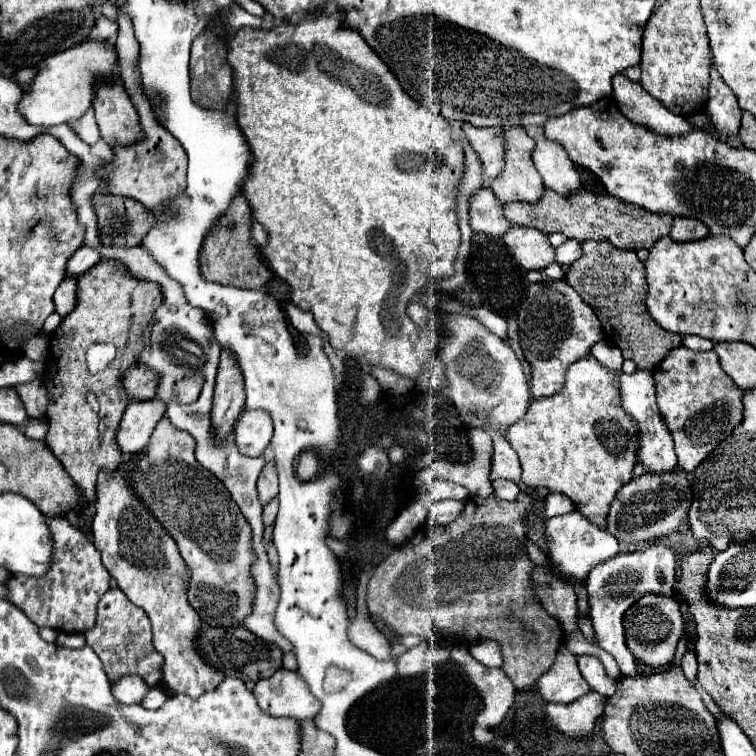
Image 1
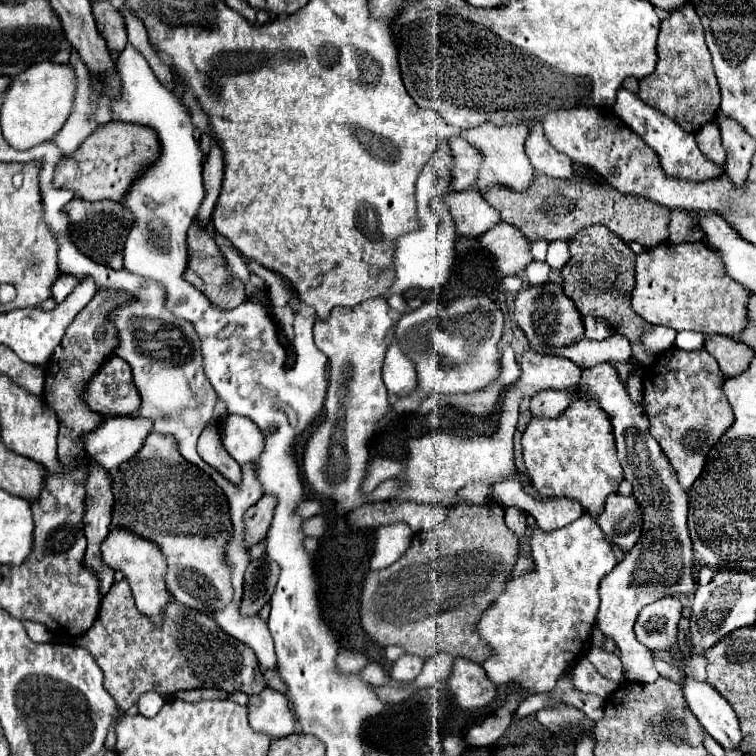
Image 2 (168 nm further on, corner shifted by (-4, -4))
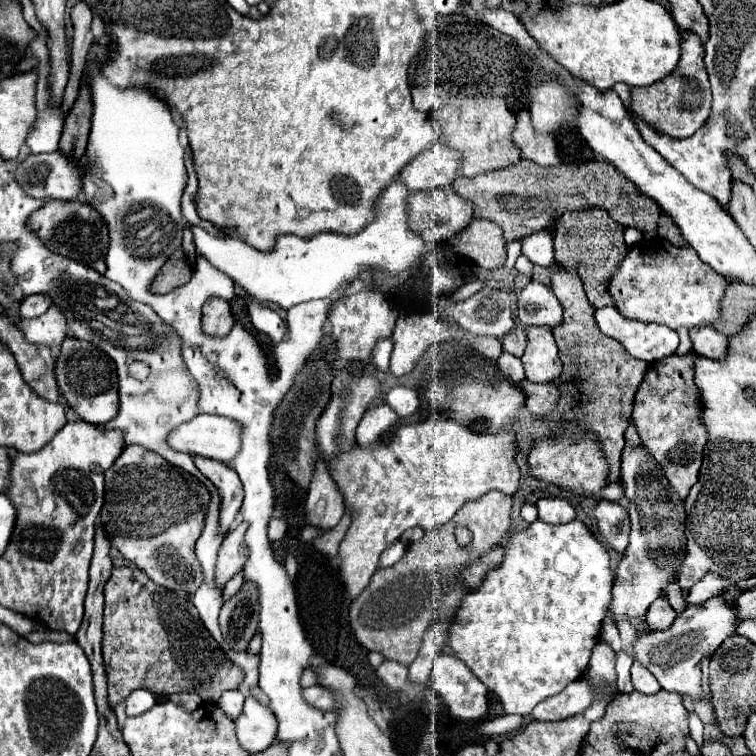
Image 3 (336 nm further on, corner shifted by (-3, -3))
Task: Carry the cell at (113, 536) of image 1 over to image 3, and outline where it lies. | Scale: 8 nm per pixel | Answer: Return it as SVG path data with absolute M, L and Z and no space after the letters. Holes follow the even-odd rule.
M177 693L177 695L171 695L169 699L173 699L173 703L179 703L181 707L185 707L189 711L203 705L203 699L197 693Z

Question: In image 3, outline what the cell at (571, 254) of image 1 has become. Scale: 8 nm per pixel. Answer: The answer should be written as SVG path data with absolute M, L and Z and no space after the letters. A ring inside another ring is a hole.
M549 231L533 233L525 239L521 239L523 255L529 257L535 265L549 267L555 263L555 247L553 247L553 235Z

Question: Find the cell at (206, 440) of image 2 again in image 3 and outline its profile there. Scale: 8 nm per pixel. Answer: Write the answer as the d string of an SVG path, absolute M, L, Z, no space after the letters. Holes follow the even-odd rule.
M193 457L195 465L199 467L199 471L203 475L207 475L213 485L219 489L221 497L223 497L223 507L221 507L221 529L229 529L235 521L235 515L241 509L241 501L243 501L243 489L241 489L241 481L237 477L237 473L215 459L209 457Z

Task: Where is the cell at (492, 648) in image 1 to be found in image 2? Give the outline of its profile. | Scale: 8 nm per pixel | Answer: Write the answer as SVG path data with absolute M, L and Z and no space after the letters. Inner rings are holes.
M582 514L578 520L568 524L566 528L558 528L552 532L542 532L533 517L527 518L527 524L532 527L530 538L530 560L534 562L534 568L518 578L508 580L506 590L490 604L488 610L480 616L476 622L476 632L480 638L488 644L490 656L482 662L482 668L486 676L499 686L508 686L508 698L504 706L500 706L492 716L488 716L480 728L474 728L466 734L466 742L470 746L490 746L494 744L510 726L512 714L516 708L534 694L550 692L558 678L562 678L570 668L586 654L586 646L590 648L590 632L596 624L598 616L598 584L600 580L616 566L616 558L612 552L612 546L604 538L600 526L596 520L588 514Z

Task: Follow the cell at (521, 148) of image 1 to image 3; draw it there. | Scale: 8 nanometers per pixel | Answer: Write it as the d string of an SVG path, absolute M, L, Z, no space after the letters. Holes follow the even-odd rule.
M451 97L445 107L431 111L431 119L441 125L441 141L463 153L463 177L513 167L521 161L521 153L513 141L517 119L507 109L507 103L499 97Z

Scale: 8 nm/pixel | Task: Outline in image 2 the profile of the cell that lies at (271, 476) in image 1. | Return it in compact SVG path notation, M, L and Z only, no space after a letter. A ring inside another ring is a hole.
M262 496L246 514L244 514L244 546L252 548L254 544L262 542L270 522L272 522L272 512L276 506L276 498L272 496Z

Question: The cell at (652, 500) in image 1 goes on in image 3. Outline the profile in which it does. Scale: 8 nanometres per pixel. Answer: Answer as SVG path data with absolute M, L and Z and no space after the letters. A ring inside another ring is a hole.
M601 499L593 513L597 517L597 527L603 539L609 543L611 549L623 553L627 549L627 541L631 533L631 519L627 507L623 503Z

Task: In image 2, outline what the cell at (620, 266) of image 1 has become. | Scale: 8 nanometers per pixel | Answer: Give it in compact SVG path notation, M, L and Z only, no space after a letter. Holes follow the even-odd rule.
M602 224L582 228L578 234L574 234L574 238L570 238L568 244L572 256L570 262L566 262L566 266L562 268L564 294L576 304L580 314L602 316L618 334L628 336L632 344L632 356L644 366L650 366L654 362L654 356L650 356L640 342L642 332L650 328L650 324L630 308L630 290L634 286L636 254L622 238L618 238L612 230L608 230Z

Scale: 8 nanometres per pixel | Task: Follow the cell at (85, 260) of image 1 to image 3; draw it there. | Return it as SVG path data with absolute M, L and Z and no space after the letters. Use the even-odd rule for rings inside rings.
M37 293L37 295L29 295L23 299L21 303L21 317L37 317L43 315L51 305L51 297L49 293Z

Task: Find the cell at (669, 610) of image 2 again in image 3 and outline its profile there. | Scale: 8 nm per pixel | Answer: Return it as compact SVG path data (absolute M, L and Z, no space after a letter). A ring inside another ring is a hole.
M659 597L645 613L645 623L649 625L651 631L665 631L673 625L677 613L673 611L673 607L669 605L669 601L665 597Z

